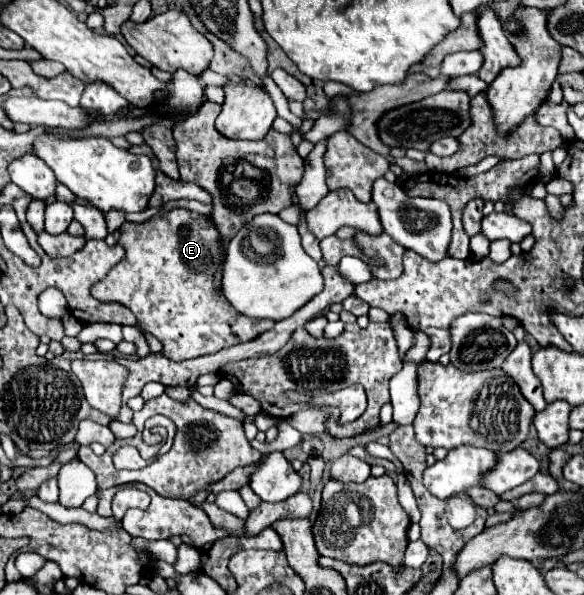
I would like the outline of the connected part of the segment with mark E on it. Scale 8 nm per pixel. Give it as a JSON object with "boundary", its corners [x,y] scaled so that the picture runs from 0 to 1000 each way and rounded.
{"boundary":[[[293,351],[259,365],[248,375],[211,375],[204,412],[214,418],[211,439],[204,439],[204,445],[197,445],[183,466],[176,466],[176,472],[166,472],[156,482],[156,496],[163,503],[166,496],[190,496],[197,509],[224,519],[238,546],[283,580],[283,593],[293,600],[293,607],[317,607],[372,593],[375,587],[430,573],[471,546],[464,536],[433,536],[413,529],[396,509],[385,506],[382,489],[368,482],[368,452],[382,445],[382,408],[368,375],[354,361],[320,351]]]}

